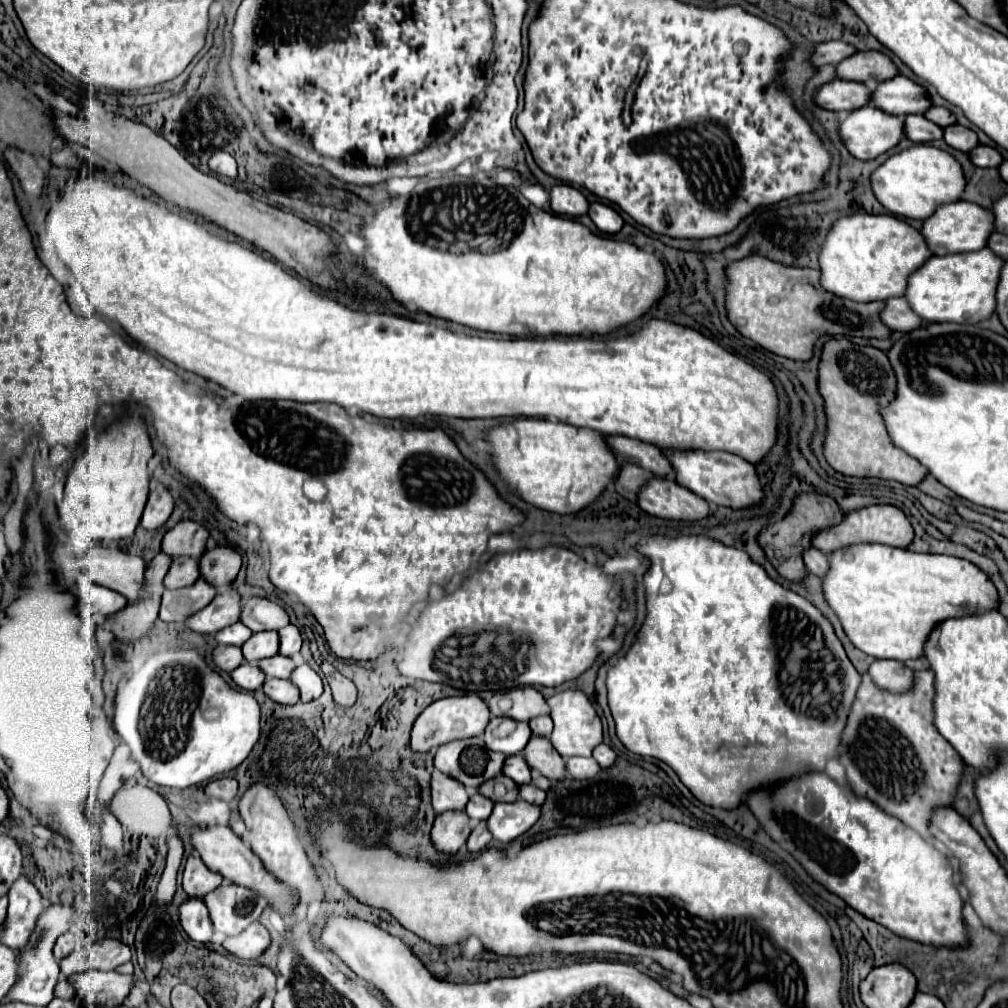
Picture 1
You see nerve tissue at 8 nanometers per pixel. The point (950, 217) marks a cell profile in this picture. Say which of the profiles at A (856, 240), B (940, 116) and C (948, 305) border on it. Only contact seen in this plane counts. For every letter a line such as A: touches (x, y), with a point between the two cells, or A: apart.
A: touches (926, 242)
B: apart
C: touches (960, 252)

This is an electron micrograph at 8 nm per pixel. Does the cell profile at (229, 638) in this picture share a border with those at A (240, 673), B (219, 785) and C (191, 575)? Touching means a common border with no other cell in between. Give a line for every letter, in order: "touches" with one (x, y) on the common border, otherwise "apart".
A: apart
B: apart
C: apart

